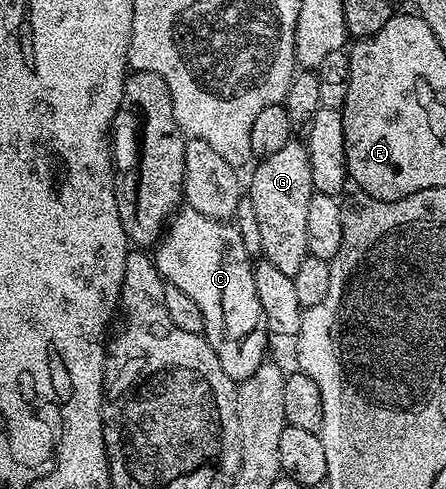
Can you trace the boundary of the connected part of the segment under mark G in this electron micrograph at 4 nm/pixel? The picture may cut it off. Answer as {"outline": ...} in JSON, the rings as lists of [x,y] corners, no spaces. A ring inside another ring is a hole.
{"outline":[[[291,139],[287,145],[280,147],[276,155],[268,155],[257,162],[254,174],[248,181],[248,196],[252,208],[256,210],[256,223],[260,227],[260,243],[262,244],[262,257],[272,267],[284,271],[284,275],[296,275],[300,263],[308,256],[308,203],[312,203],[315,193],[312,183],[312,167],[308,167],[308,151],[301,140]]]}

